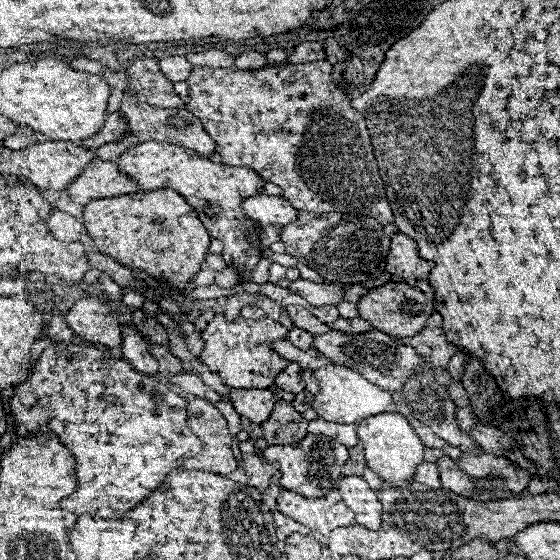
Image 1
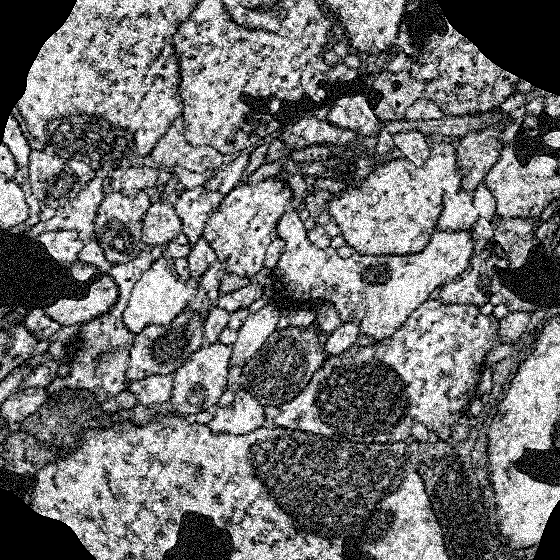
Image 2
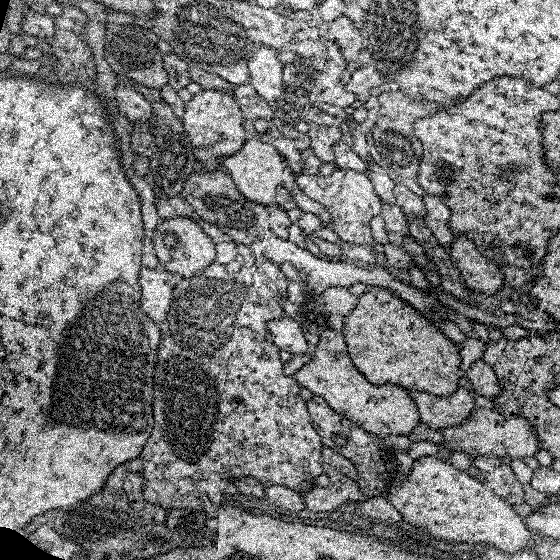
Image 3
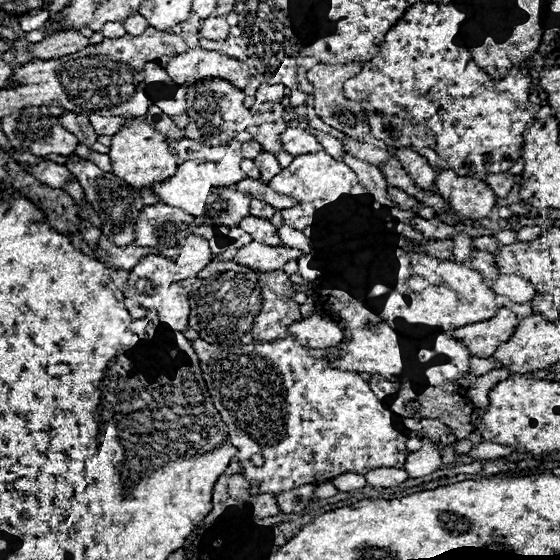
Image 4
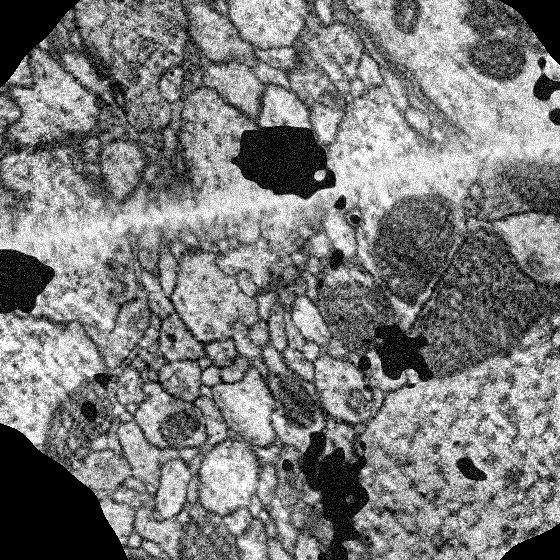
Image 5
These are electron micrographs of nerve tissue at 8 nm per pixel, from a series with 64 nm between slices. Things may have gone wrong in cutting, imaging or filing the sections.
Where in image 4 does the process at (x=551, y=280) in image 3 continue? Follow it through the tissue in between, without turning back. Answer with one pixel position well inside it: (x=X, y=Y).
(x=556, y=176)

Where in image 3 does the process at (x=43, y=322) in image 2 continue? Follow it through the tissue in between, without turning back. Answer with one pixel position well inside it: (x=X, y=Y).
(x=207, y=79)

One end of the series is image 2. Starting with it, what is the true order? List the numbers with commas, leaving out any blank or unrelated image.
2, 5, 1, 4, 3

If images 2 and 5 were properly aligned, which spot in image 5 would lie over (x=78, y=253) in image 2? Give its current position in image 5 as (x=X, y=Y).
(x=184, y=469)

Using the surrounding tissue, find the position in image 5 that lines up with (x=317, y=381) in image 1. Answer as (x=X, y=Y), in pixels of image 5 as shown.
(x=235, y=373)

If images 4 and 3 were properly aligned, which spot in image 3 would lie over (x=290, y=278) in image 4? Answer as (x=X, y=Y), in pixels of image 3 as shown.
(x=281, y=274)

